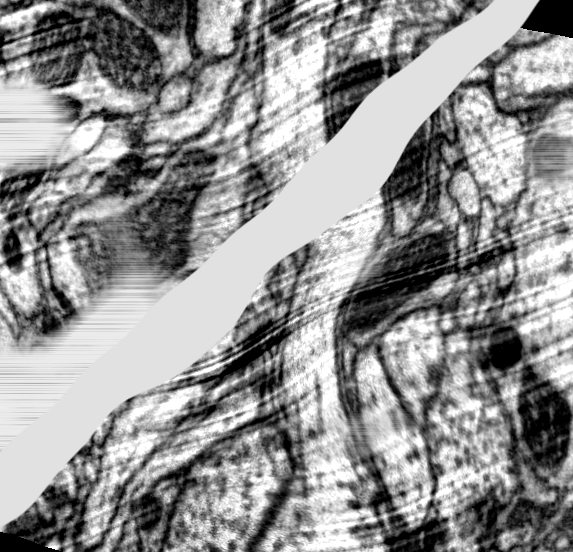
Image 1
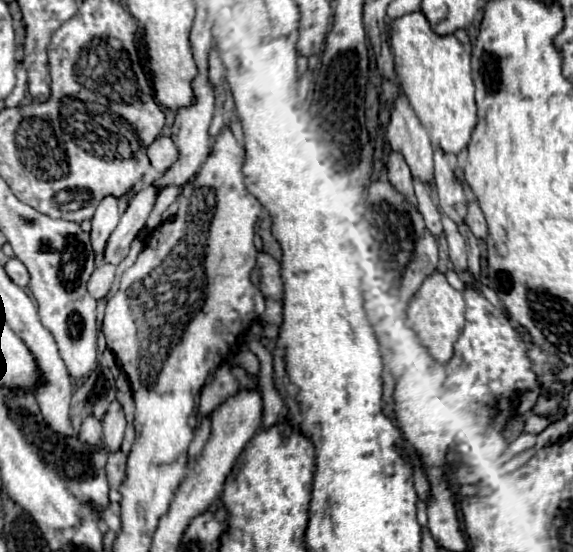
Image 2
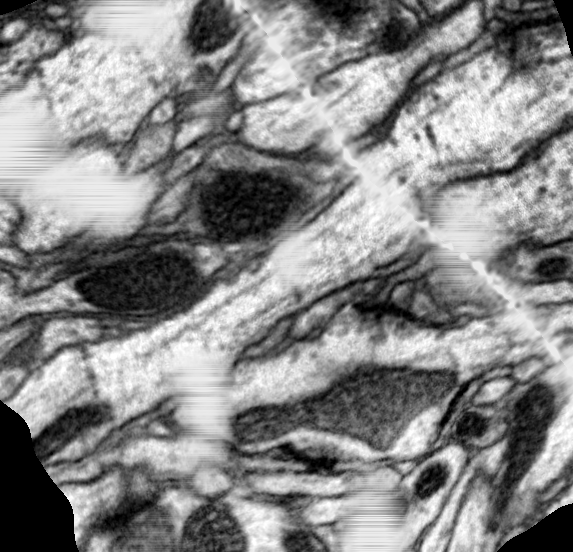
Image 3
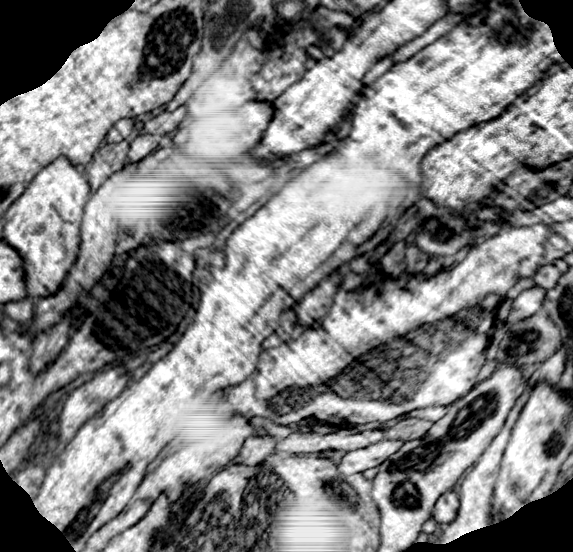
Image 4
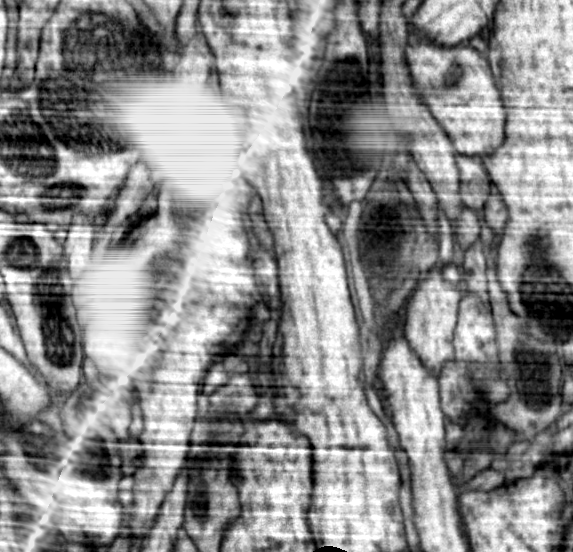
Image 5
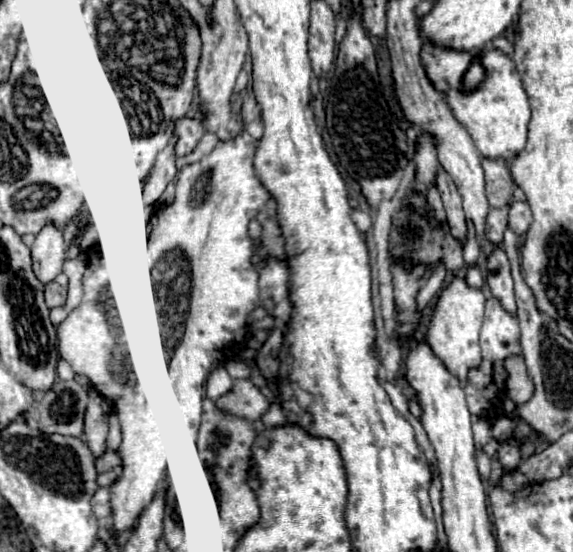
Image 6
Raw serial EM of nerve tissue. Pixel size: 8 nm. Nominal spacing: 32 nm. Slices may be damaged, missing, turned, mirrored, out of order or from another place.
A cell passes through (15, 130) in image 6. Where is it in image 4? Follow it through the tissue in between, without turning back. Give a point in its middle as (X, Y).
(280, 497)

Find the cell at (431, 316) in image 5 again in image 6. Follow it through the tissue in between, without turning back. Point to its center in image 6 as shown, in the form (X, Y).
(454, 336)

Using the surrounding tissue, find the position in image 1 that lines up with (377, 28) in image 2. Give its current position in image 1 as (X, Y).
(404, 52)

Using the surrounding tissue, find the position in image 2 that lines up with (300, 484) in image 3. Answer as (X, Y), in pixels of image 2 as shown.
(136, 214)

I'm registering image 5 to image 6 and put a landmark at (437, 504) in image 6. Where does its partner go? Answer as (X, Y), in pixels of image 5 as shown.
(405, 506)

